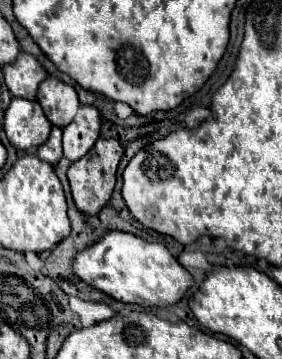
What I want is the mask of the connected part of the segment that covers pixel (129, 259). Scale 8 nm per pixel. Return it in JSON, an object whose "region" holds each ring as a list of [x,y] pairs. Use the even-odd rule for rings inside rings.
{"region":[[[108,230],[96,244],[88,244],[72,258],[72,272],[90,284],[92,288],[112,296],[120,302],[140,304],[140,306],[170,306],[176,304],[192,284],[188,270],[184,270],[178,260],[160,242],[146,242],[144,238]]]}

